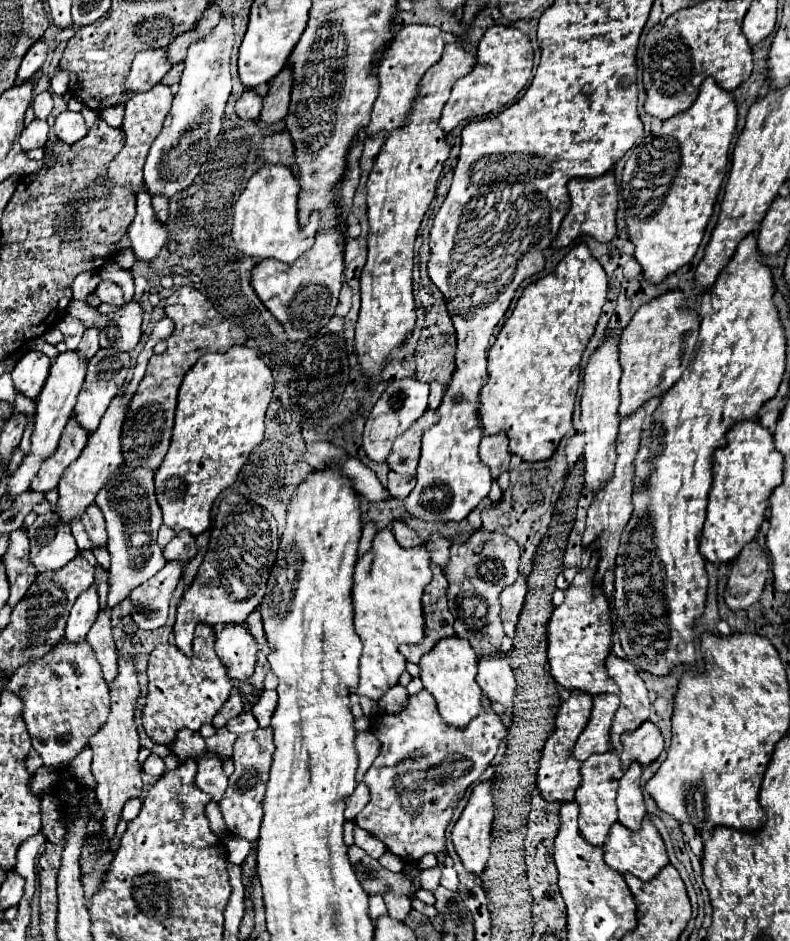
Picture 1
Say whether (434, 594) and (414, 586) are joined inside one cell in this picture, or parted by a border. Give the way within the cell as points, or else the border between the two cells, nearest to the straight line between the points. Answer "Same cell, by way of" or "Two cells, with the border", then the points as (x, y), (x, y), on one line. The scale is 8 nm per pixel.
Two cells, with the border (413, 645), (422, 642), (426, 635), (426, 621), (424, 618), (424, 605), (422, 602), (422, 598), (426, 586), (430, 584), (433, 578), (431, 563)

